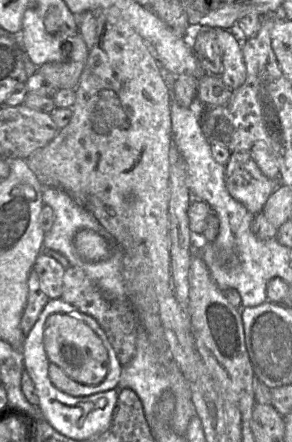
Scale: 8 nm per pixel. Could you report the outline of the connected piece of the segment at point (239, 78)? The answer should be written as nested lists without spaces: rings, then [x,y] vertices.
[[[223,28],[215,30],[223,54],[223,71],[220,77],[234,91],[244,84],[247,77],[242,40],[234,30]]]

